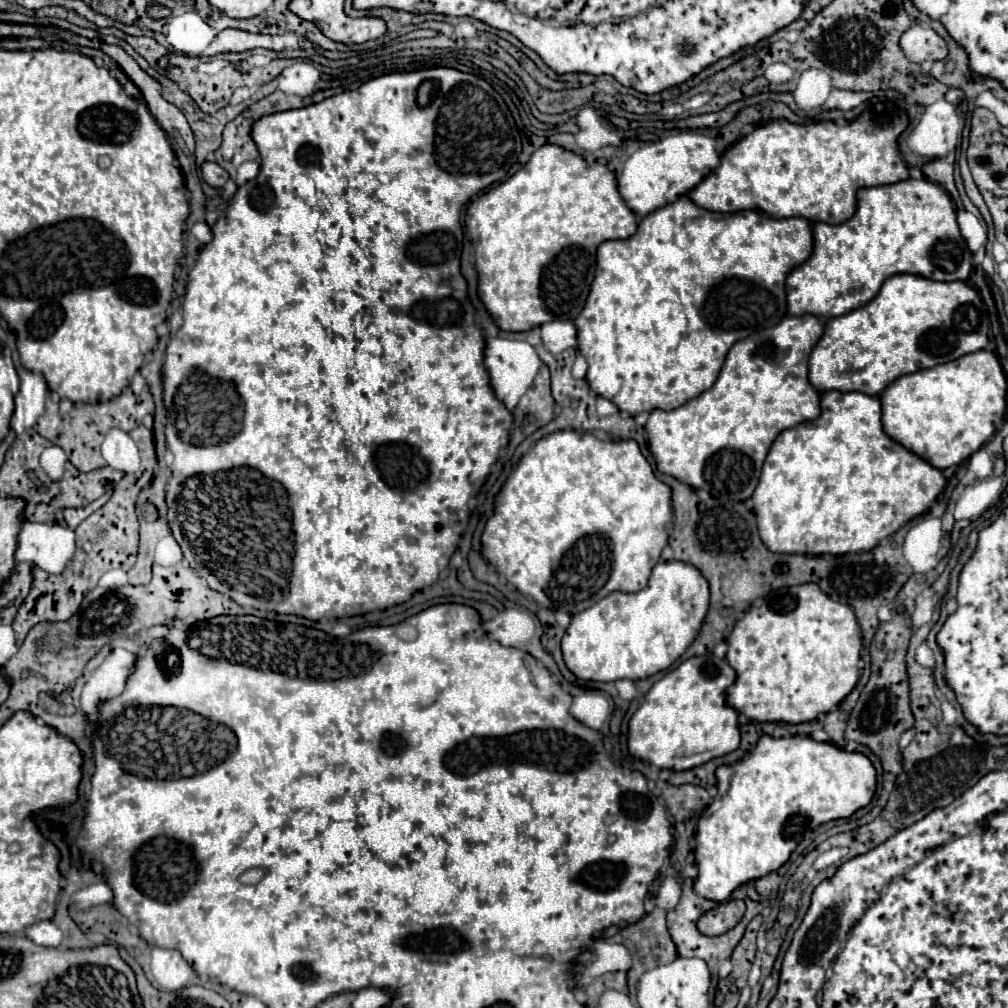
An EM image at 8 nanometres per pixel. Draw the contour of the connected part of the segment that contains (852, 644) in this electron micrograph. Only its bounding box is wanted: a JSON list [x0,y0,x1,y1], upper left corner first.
[725,583,861,723]

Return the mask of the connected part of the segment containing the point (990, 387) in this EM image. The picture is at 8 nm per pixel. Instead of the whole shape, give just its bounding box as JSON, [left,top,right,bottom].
[879,351,1007,469]

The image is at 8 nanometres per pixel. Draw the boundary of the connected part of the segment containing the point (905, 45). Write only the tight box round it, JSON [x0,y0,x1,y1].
[899,25,947,63]

